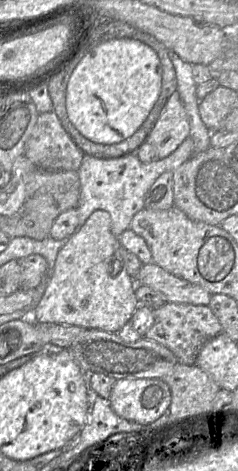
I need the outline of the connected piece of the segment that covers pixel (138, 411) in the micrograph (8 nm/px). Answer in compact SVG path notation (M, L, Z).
M119 379L112 387L109 401L117 416L149 425L168 410L171 392L161 379Z

